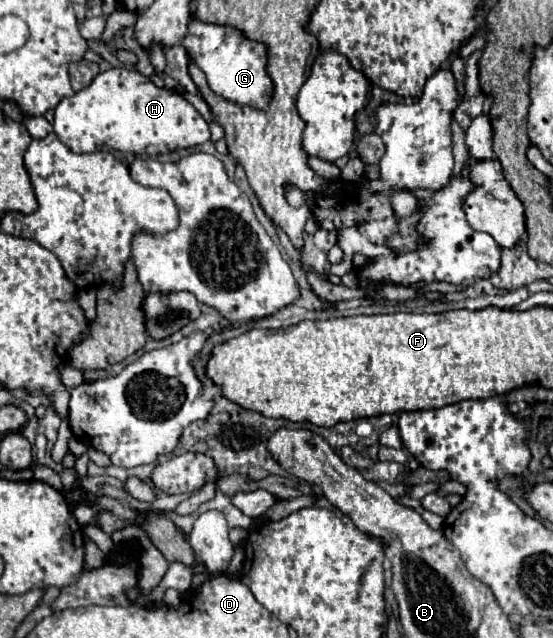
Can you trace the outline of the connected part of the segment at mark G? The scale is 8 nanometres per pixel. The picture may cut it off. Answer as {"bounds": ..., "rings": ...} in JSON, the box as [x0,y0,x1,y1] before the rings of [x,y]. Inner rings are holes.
{"bounds":[182,18,272,108],"rings":[[[196,18],[190,20],[188,36],[182,40],[182,44],[188,50],[188,56],[194,58],[196,64],[202,68],[208,78],[208,86],[218,96],[236,104],[248,104],[252,108],[268,106],[268,100],[272,96],[272,80],[266,74],[268,60],[264,56],[264,44],[240,36],[236,28],[204,24]]]}

